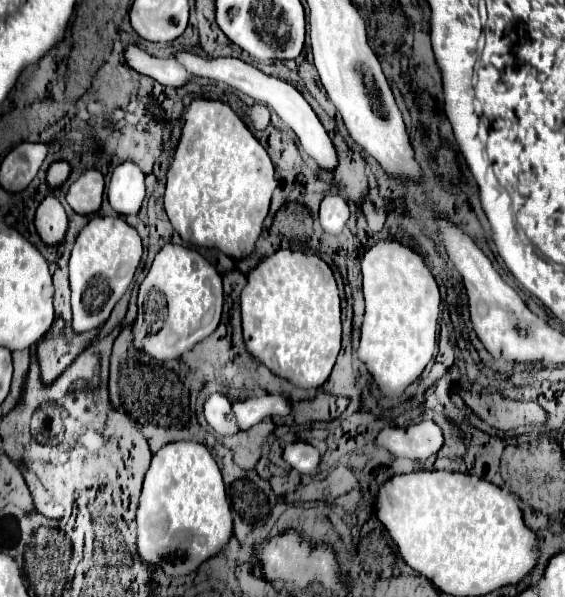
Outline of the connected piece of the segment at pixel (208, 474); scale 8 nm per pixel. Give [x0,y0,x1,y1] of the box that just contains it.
[136,441,232,579]

